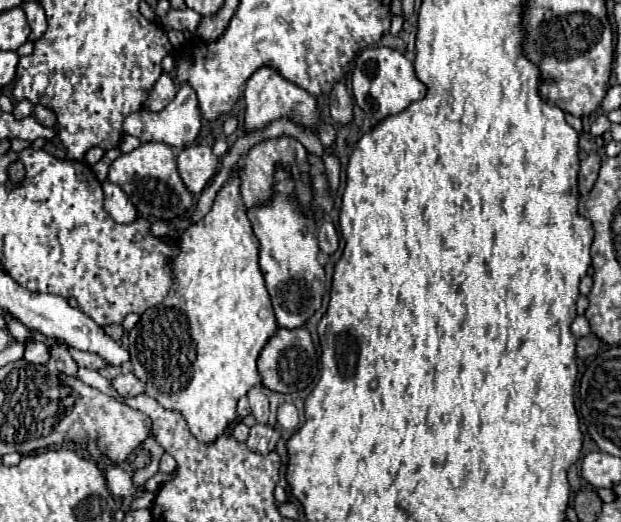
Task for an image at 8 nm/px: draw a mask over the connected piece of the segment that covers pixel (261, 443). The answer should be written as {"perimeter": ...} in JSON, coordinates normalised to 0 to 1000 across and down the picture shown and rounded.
{"perimeter":[[[409,812],[403,820],[403,835],[396,843],[399,858],[409,866],[438,866],[444,847],[451,839],[451,828],[432,812]]]}

